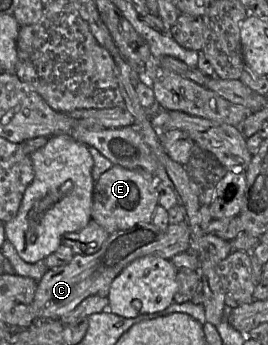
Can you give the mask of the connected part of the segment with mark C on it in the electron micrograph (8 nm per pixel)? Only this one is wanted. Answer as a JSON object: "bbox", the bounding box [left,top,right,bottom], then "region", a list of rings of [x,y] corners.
{"bbox":[32,221,190,320],"region":[[[185,221],[169,224],[166,231],[147,223],[111,233],[97,252],[74,255],[68,264],[48,269],[37,284],[32,313],[36,320],[60,319],[90,296],[107,297],[113,280],[132,261],[149,255],[170,260],[189,248],[190,229]]]}

